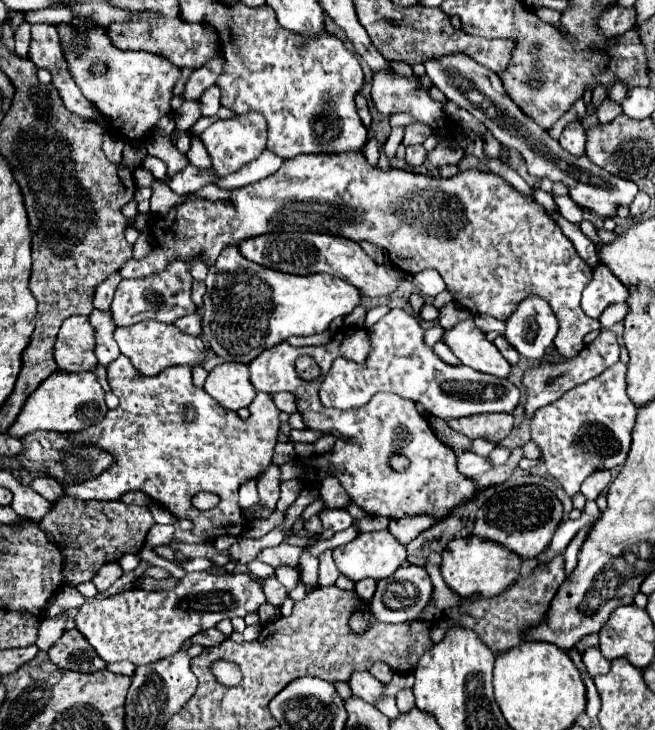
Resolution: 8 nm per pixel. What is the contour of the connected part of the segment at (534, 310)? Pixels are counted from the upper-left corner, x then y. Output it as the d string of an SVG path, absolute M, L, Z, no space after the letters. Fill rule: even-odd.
M528 296L506 320L504 338L510 340L522 356L542 360L548 346L552 346L556 332L558 320L552 308L544 304L540 296Z

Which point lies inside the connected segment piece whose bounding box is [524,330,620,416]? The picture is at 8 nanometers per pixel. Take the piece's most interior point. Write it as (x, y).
(545, 383)

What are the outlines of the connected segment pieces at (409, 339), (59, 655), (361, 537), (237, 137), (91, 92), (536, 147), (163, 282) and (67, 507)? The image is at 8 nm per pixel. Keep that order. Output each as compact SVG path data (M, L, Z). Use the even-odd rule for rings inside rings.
M390 310L370 330L372 352L366 364L358 364L348 358L336 358L326 374L320 398L328 408L358 408L364 406L376 392L392 392L402 398L422 402L424 408L442 420L488 414L488 412L512 412L520 402L520 390L516 386L492 386L488 374L480 374L468 366L450 366L436 358L430 346L422 340L424 330L418 320L404 310Z
M76 628L64 630L60 640L56 640L54 646L48 650L48 658L64 670L98 672L106 668L106 662L96 654L84 634L80 634Z
M388 530L360 532L352 542L348 542L346 546L340 546L340 548L334 550L334 562L336 562L338 570L354 582L358 582L362 578L382 580L406 562L406 548Z
M248 112L248 114L236 114L234 118L216 120L212 126L208 126L200 134L200 140L206 152L210 154L214 172L219 177L224 177L240 170L250 160L260 156L260 152L266 148L266 134L268 134L268 126L266 126L264 116L260 116L260 112Z
M68 24L56 26L62 38L64 56L70 68L70 74L74 76L78 88L82 94L110 120L110 126L118 128L116 132L122 132L122 138L126 140L140 140L146 136L146 132L170 112L170 98L172 98L172 86L180 76L180 68L176 68L168 59L145 51L118 50L106 32L92 30L86 36L88 48L84 54L74 56L70 50L72 28ZM102 62L106 64L106 78L94 78L90 64Z
M448 54L442 58L428 60L426 72L432 78L434 86L440 88L440 92L456 102L460 108L468 110L472 116L476 116L506 148L518 150L526 164L528 172L534 178L550 178L552 182L564 182L570 188L570 198L588 210L594 210L602 218L612 218L616 216L616 210L620 206L630 206L638 194L638 186L632 180L618 178L604 168L592 164L586 156L570 156L558 140L552 140L546 130L540 126L532 124L532 120L516 108L516 104L510 100L510 96L504 90L502 80L488 68L480 66L476 60L472 60L466 54Z
M174 260L164 268L164 272L156 272L156 276L140 278L140 280L122 280L116 288L112 300L112 316L116 326L130 326L142 320L158 320L164 324L174 324L178 318L196 312L196 304L190 298L192 276L188 264L184 260Z
M62 496L52 504L52 510L38 522L48 538L64 548L64 584L78 586L108 562L116 562L124 554L138 554L144 546L148 528L154 524L146 506L130 506L120 500L76 500Z

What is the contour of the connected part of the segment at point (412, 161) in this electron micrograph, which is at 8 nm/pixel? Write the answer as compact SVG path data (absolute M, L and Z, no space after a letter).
M412 144L406 148L406 162L410 166L420 166L424 162L424 156L426 156L426 150L422 144Z

